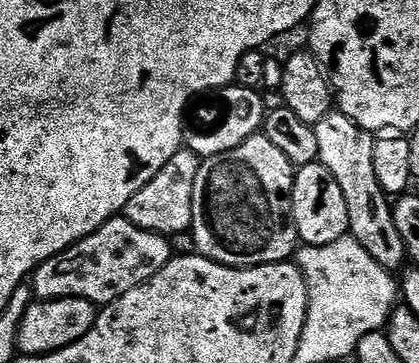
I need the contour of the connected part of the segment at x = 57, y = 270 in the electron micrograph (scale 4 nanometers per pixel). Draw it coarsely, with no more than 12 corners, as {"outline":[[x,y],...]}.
{"outline":[[109,219],[40,263],[42,299],[114,303],[174,258],[170,240]]}

